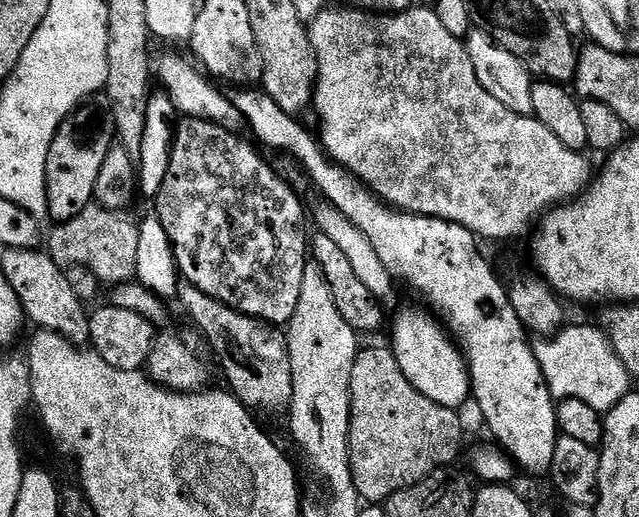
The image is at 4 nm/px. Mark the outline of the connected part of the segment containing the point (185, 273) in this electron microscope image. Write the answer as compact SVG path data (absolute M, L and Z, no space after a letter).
M186 117L179 120L174 130L174 146L170 152L168 175L164 175L164 187L160 187L156 204L158 204L156 215L164 231L168 231L168 239L174 248L174 261L185 284L194 285L200 291L204 291L204 295L212 295L212 299L258 321L266 321L275 327L289 326L296 311L296 303L300 299L300 283L304 283L304 271L308 264L308 237L306 241L308 213L302 210L302 201L294 194L293 187L244 138L237 137L227 126L217 125L216 122L206 121L202 117Z

